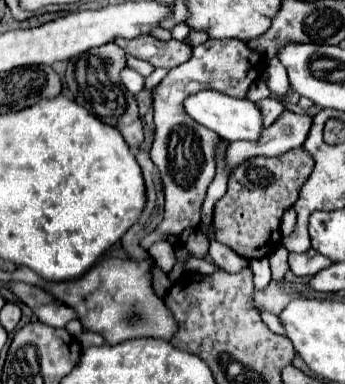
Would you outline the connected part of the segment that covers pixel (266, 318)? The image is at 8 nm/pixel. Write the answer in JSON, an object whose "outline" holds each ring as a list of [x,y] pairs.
{"outline":[[[262,310],[262,312],[260,312],[260,318],[262,318],[262,322],[264,322],[268,328],[272,328],[272,330],[274,330],[274,332],[278,332],[278,334],[284,334],[284,330],[282,330],[282,326],[280,326],[280,320],[278,320],[278,316],[274,316],[272,312]]]}

